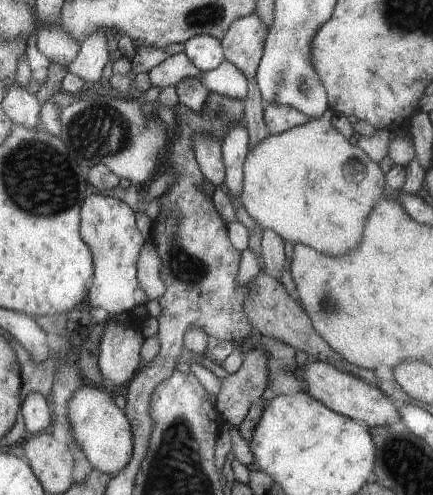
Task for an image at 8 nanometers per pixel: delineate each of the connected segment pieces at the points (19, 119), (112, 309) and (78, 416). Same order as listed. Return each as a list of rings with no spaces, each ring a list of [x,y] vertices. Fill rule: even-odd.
[[[15,83],[12,88],[7,90],[1,102],[1,110],[13,120],[14,124],[21,124],[21,126],[33,129],[39,127],[40,108],[41,105],[39,105],[35,94],[18,88]]]
[[[91,190],[79,212],[78,234],[91,252],[93,274],[88,283],[89,306],[102,308],[111,315],[130,312],[136,305],[147,302],[147,294],[137,283],[136,263],[144,240],[135,226],[133,210],[121,200]]]
[[[81,386],[71,394],[67,420],[73,428],[73,440],[95,471],[111,476],[127,465],[133,454],[133,434],[129,420],[102,387]]]

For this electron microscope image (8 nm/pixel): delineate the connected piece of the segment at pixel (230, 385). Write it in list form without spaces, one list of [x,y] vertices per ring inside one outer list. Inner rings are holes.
[[[250,350],[243,355],[243,363],[237,372],[227,377],[219,378],[220,387],[216,396],[214,410],[222,418],[223,423],[229,423],[232,427],[238,427],[247,415],[249,402],[253,398],[260,398],[267,385],[267,354],[263,350]]]

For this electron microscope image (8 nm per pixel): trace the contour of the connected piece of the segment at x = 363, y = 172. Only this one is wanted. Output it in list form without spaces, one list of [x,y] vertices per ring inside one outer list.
[[[327,109],[326,112],[317,119],[310,119],[309,122],[295,126],[280,134],[268,135],[260,140],[252,148],[247,148],[245,152],[245,159],[242,165],[241,176],[241,192],[239,192],[238,205],[241,205],[257,225],[261,229],[271,230],[274,234],[281,236],[283,241],[290,243],[299,242],[304,246],[309,246],[321,254],[327,254],[327,256],[343,256],[345,252],[349,250],[355,250],[357,248],[357,242],[361,242],[361,230],[363,230],[363,224],[365,224],[365,218],[369,214],[369,210],[373,208],[373,204],[383,198],[383,194],[388,188],[384,182],[384,165],[372,162],[369,156],[360,150],[356,145],[350,144],[346,138],[344,138],[335,128],[331,125],[331,120],[335,116],[336,111]]]

